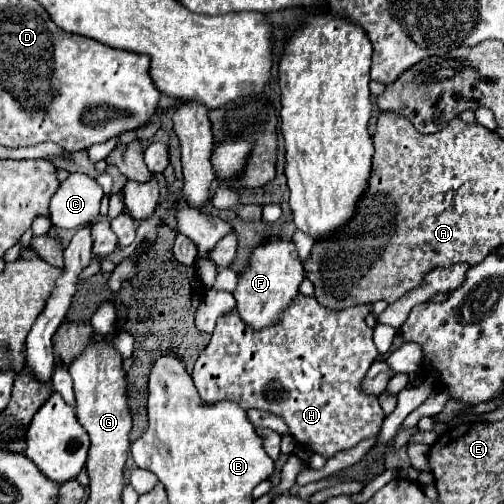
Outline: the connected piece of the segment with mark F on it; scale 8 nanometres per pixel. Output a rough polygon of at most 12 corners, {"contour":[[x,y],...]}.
{"contour":[[291,239],[257,245],[239,273],[237,313],[277,321],[305,269]]}

